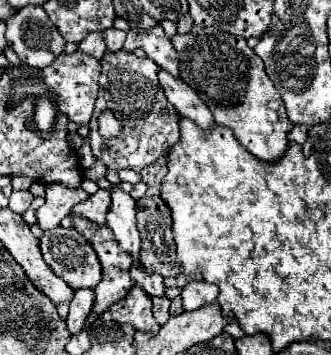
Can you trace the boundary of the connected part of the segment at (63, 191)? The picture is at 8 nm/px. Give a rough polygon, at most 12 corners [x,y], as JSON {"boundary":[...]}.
{"boundary":[[46,186],[38,226],[52,230],[86,198],[82,188]]}

